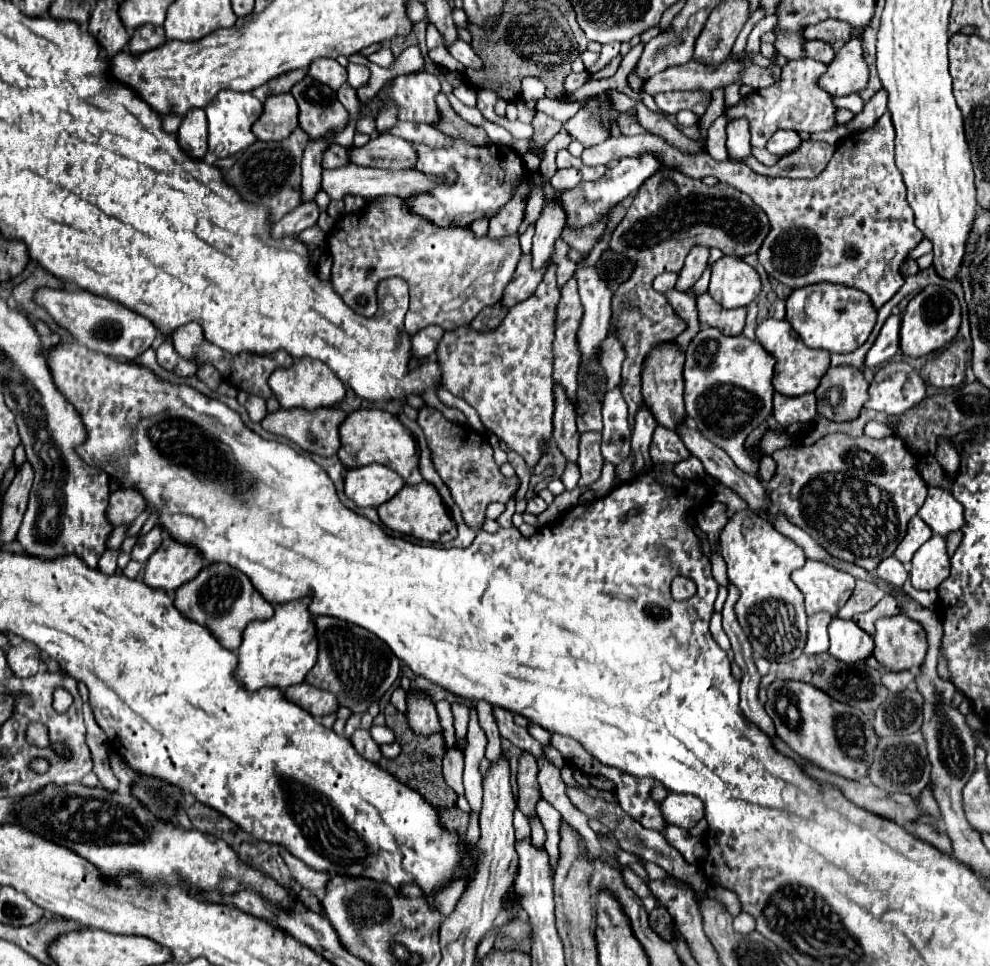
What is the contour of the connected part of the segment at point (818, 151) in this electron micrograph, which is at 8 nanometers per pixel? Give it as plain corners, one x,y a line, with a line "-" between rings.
803,141
795,153
781,157
773,167
764,166
753,156
744,159
743,163
761,175
783,175
783,177
811,179
825,169
825,165
833,153
835,153
835,147
825,141

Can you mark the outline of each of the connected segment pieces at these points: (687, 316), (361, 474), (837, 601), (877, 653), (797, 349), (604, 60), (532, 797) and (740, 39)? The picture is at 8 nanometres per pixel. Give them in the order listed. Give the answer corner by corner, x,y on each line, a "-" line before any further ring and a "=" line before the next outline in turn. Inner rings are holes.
677,289
665,291
665,299
667,299
669,305
673,307
673,311
689,323
689,329
677,339
677,343
679,343
681,347
687,347
687,343
691,341
691,337
695,337
695,333
699,331
699,319
697,319
695,299
693,299
691,295
687,295
687,293
677,291
=
365,465
345,473
345,495
357,507
379,507
395,497
403,485
403,477
385,465
=
807,559
803,569
797,569
791,579
805,595
807,617
821,611
837,617
837,611
847,603
855,587
855,577
851,573
813,559
=
903,613
883,617
875,627
873,657
879,661
881,669
891,673
917,671
927,653
923,627
=
777,319
763,321
757,327
757,341
765,347
767,353
771,353
777,359
773,373
773,389
781,395
799,397
815,391
823,373
829,369
829,353
823,349
811,349
803,345
803,341
799,341
799,335
791,329
787,321
777,321
=
607,43
607,45
603,45
599,61
597,61
593,67
587,67
587,71
589,71
589,73
595,73
595,71
603,69
615,55
619,55
619,49
621,49
621,43
=
523,753
519,761
519,773
517,773
517,783
519,783
519,797
517,797
517,807
531,817
535,813
535,803
539,801
539,785
537,785
537,763
531,755
=
746,24
744,25
743,29
739,33
739,35
734,43
734,46
732,49
732,53
734,56
731,57
731,60
733,60
733,61
736,60
737,54
739,54
745,50
747,38
749,36
750,32
752,31
752,29
753,29
753,27
747,27

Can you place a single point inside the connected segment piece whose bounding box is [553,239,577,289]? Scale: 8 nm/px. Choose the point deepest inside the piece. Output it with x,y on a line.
565,267

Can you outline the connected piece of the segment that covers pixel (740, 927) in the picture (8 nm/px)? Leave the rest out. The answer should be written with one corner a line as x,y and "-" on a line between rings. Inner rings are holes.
739,913
735,917
735,921
733,921
733,927
739,933
751,933
755,929
755,919
751,915
747,915
747,913

